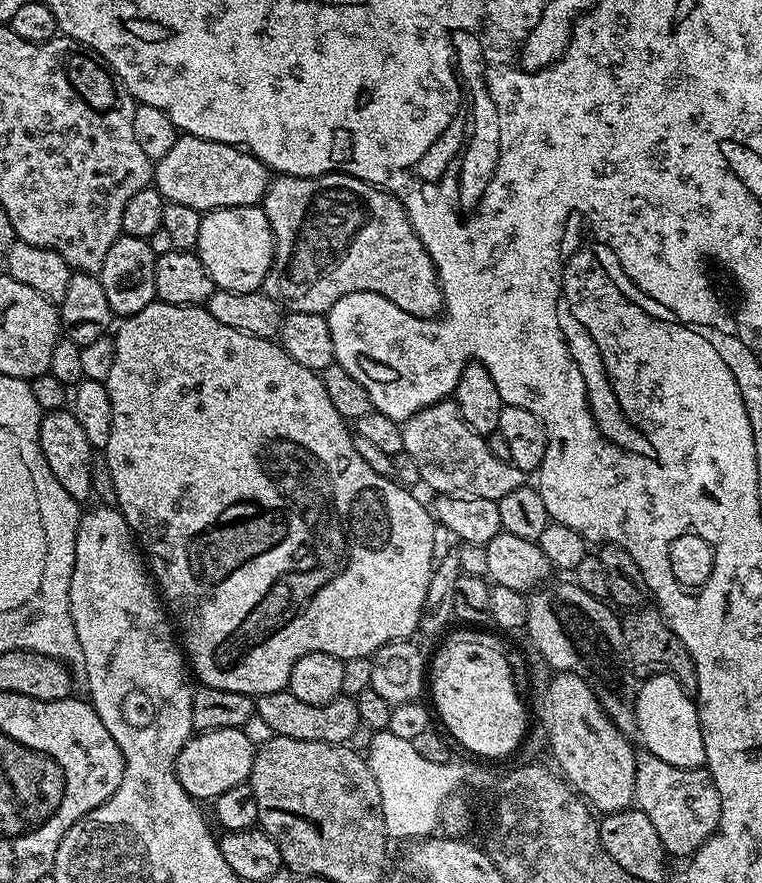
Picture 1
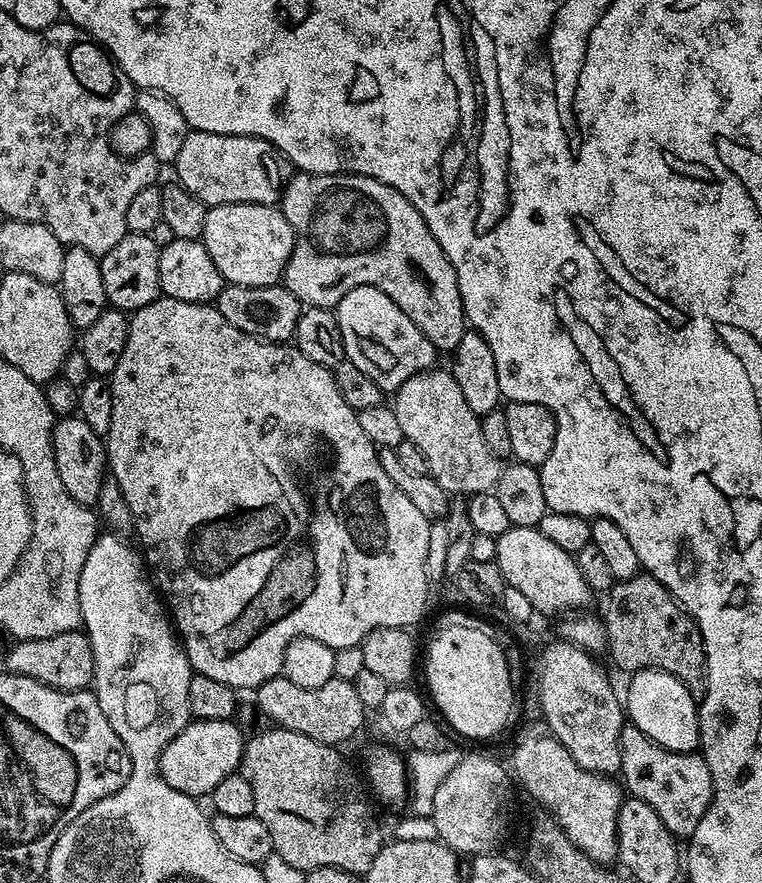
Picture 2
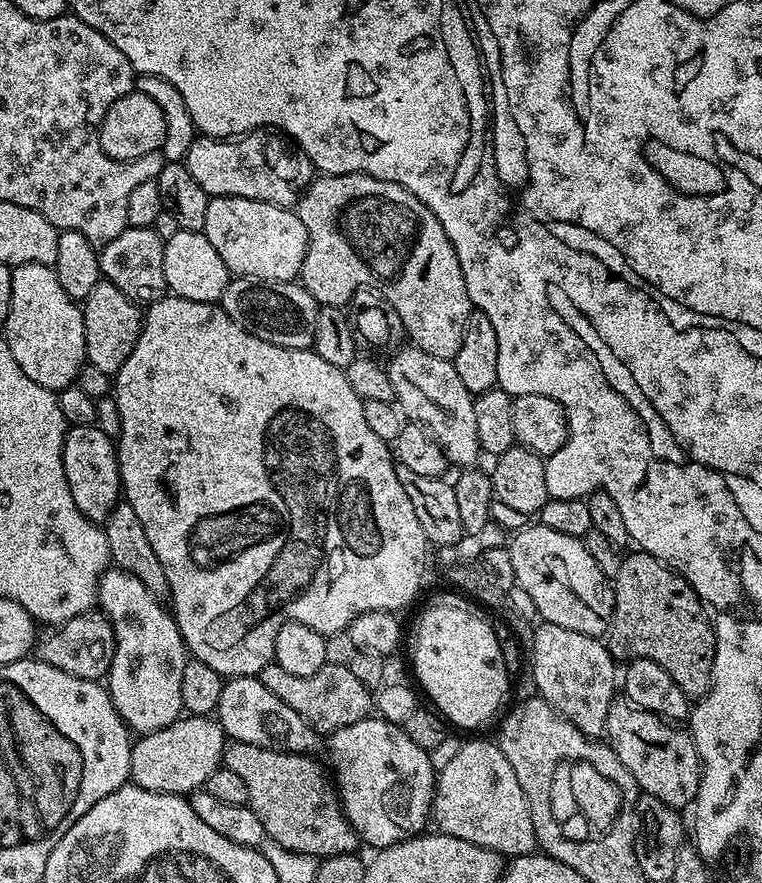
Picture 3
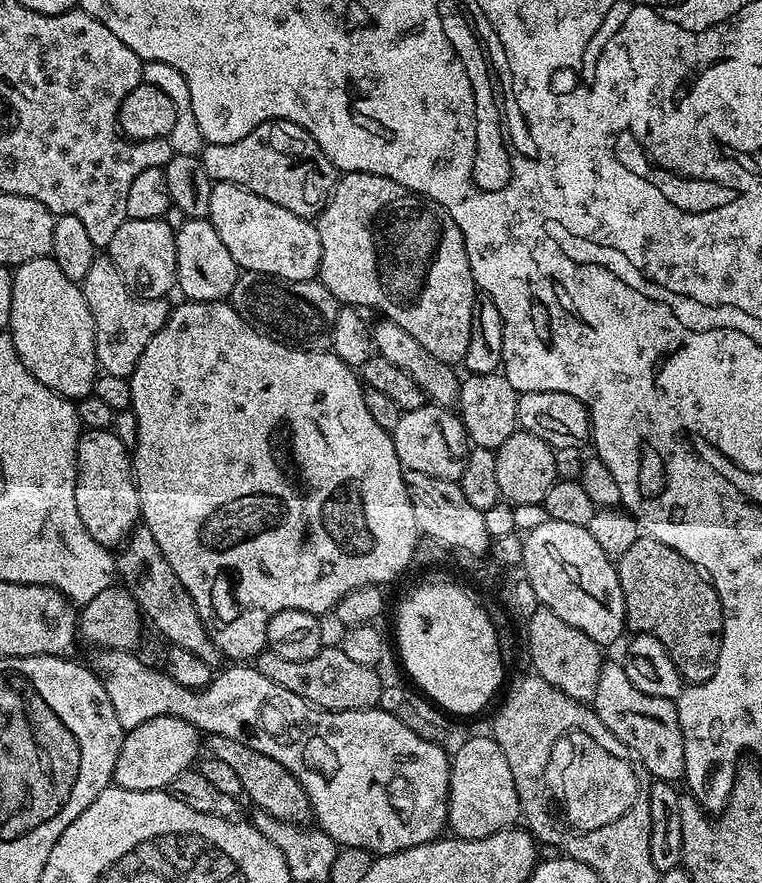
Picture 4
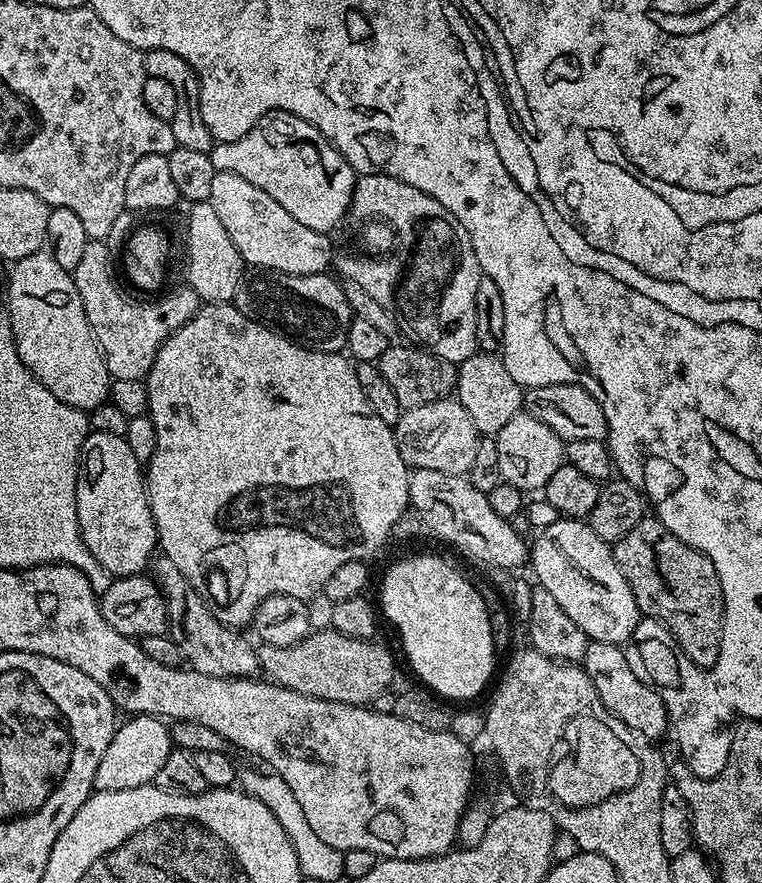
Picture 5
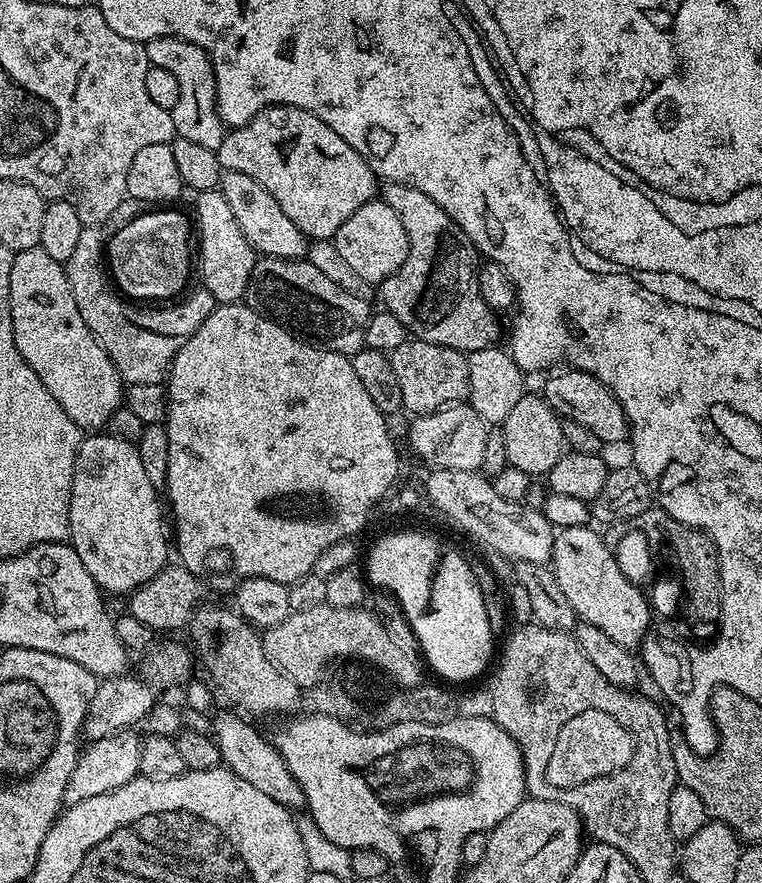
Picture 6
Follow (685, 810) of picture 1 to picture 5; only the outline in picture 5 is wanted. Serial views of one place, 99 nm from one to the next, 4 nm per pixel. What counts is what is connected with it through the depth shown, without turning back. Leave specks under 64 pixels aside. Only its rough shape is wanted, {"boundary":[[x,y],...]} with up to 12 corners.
{"boundary":[[589,642],[582,667],[637,737],[669,731],[668,705],[621,645]]}

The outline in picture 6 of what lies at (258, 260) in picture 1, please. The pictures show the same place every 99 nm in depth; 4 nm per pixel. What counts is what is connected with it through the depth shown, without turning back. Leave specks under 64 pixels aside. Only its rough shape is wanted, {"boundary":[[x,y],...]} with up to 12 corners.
{"boundary":[[224,172],[226,198],[253,252],[298,260],[308,237],[241,172]]}

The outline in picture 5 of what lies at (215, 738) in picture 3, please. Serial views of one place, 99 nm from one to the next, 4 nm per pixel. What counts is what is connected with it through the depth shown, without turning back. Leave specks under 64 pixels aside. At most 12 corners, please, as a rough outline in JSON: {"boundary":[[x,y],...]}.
{"boundary":[[156,714],[119,725],[98,762],[97,792],[143,788],[174,751]]}

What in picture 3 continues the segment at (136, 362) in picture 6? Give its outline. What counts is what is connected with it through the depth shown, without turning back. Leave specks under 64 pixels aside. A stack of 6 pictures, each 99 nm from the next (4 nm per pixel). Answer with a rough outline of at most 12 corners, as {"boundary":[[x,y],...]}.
{"boundary":[[101,278],[82,302],[87,363],[130,358],[142,308]]}

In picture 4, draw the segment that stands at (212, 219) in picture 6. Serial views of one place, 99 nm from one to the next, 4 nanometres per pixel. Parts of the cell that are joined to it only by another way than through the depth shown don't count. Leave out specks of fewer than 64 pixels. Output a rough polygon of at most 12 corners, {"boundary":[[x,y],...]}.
{"boundary":[[206,218],[176,233],[185,301],[227,301],[240,277]]}

